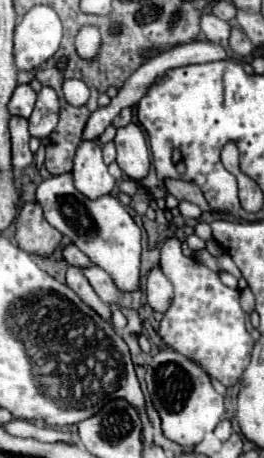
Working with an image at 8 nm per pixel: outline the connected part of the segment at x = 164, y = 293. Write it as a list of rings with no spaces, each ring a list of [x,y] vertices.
[[[153,268],[147,278],[147,300],[155,312],[167,312],[173,300],[173,286],[159,268]]]

